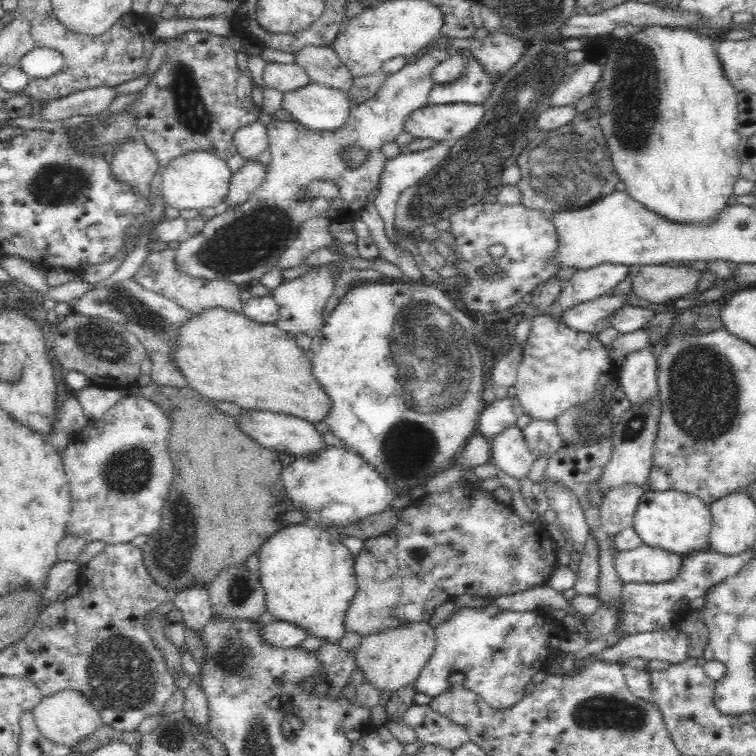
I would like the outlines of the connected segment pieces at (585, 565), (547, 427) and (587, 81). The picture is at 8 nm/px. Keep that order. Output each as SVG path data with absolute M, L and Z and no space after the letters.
M589 535L578 565L574 566L576 582L572 588L576 595L595 596L598 592L598 543Z
M532 419L522 428L522 435L535 458L544 455L548 459L563 445L555 420Z
M580 63L579 69L567 75L564 82L552 93L550 106L562 107L575 102L586 94L595 91L602 68L597 63Z

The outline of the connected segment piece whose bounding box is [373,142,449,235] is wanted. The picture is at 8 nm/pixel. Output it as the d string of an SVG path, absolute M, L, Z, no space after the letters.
M440 142L432 148L427 148L418 152L409 151L408 153L398 153L394 158L386 160L386 164L382 166L382 172L380 172L380 178L377 183L377 194L373 201L376 211L380 213L385 224L385 233L393 233L394 226L394 214L397 209L397 202L400 194L403 190L414 186L420 179L427 176L432 172L436 166L448 156L449 142Z

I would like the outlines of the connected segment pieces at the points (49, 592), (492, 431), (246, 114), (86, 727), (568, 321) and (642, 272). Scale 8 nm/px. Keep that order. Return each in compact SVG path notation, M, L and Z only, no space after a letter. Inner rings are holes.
M72 560L55 562L48 570L46 586L41 591L43 596L42 608L57 601L59 594L66 590L73 582L79 582L82 566Z
M497 398L482 409L477 418L476 433L494 438L499 432L514 425L518 416L523 414L522 407L515 398Z
M186 30L167 44L165 58L151 76L151 81L141 90L137 100L127 106L127 110L137 116L140 137L154 153L160 168L190 151L208 151L222 159L237 153L234 134L239 127L258 122L262 107L252 100L255 84L251 72L248 68L240 70L236 62L237 51L227 37L204 30Z
M60 691L44 697L40 704L33 708L31 715L35 720L37 733L56 744L66 745L71 749L103 725L98 711L80 691Z
M602 295L594 300L564 308L560 314L562 324L577 332L597 334L611 326L610 316L626 304L626 295Z
M680 263L676 266L629 266L630 293L648 302L662 304L693 292L701 278L701 272L691 267L684 268Z

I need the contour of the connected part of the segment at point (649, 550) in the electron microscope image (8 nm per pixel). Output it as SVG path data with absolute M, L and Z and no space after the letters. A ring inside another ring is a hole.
M643 544L632 550L616 552L614 568L624 584L666 582L678 576L680 566L682 566L682 560L684 560L683 555L674 554L660 548L649 547Z

